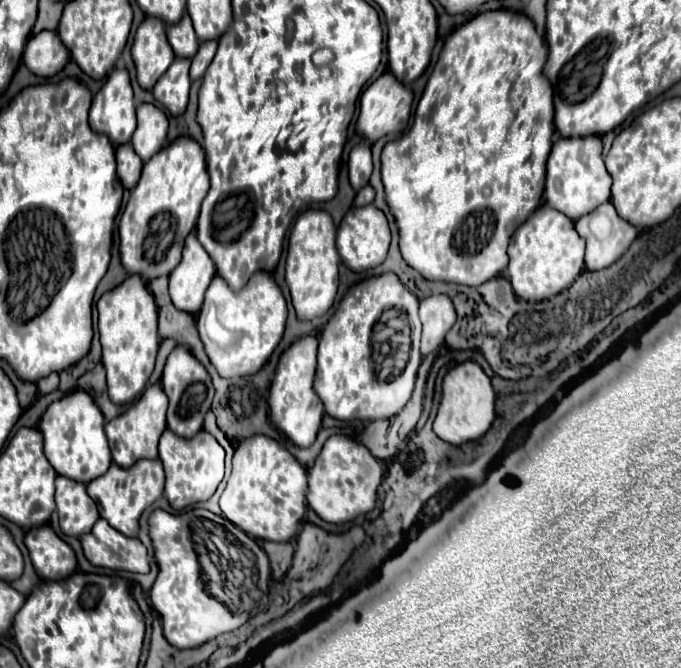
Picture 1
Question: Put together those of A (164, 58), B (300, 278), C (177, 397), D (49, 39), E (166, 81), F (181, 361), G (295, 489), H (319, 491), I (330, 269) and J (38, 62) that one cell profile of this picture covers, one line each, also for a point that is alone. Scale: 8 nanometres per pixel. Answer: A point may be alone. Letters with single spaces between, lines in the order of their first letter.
A
B I
C F
D J
E
G
H

